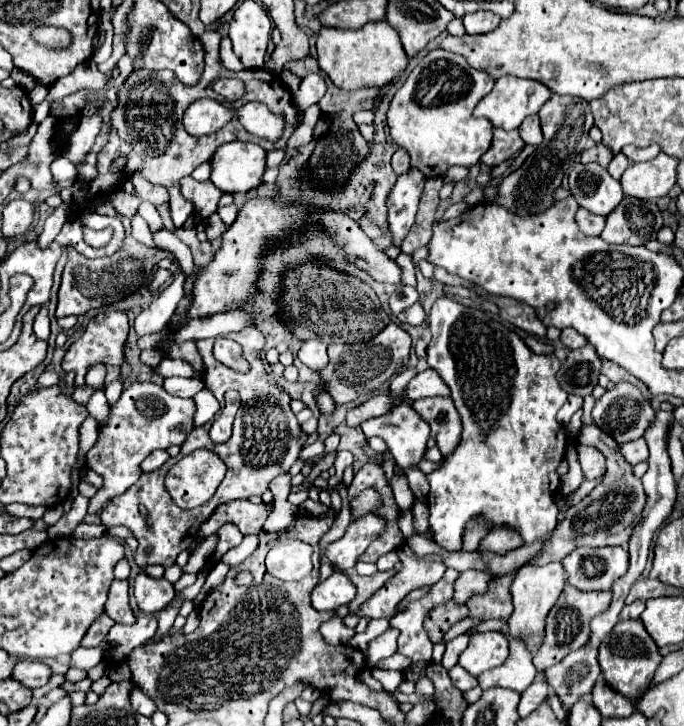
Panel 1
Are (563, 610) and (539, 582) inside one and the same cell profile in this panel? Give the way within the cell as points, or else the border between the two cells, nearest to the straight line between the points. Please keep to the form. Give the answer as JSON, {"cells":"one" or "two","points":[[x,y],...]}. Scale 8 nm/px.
{"cells":"two","points":[[533,652],[541,645],[544,638],[545,618],[549,610],[553,609],[554,603],[559,599],[567,582]]}

